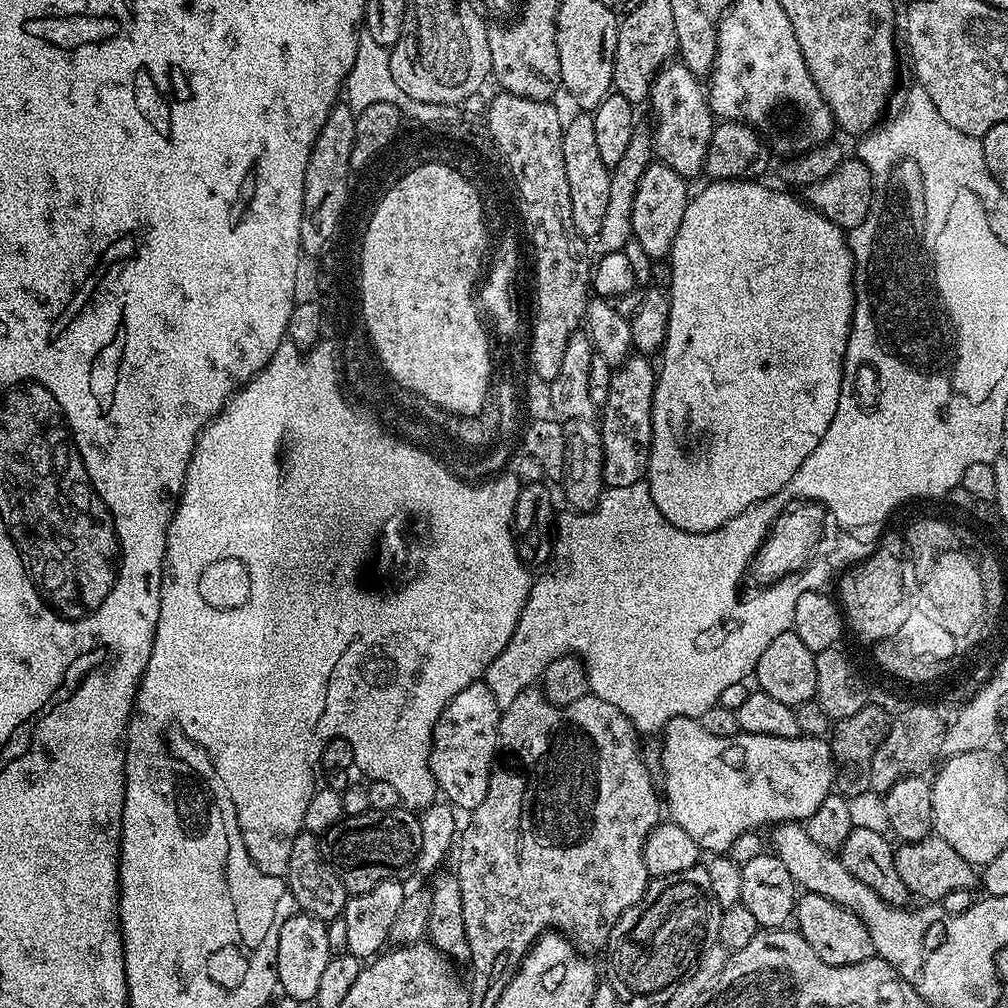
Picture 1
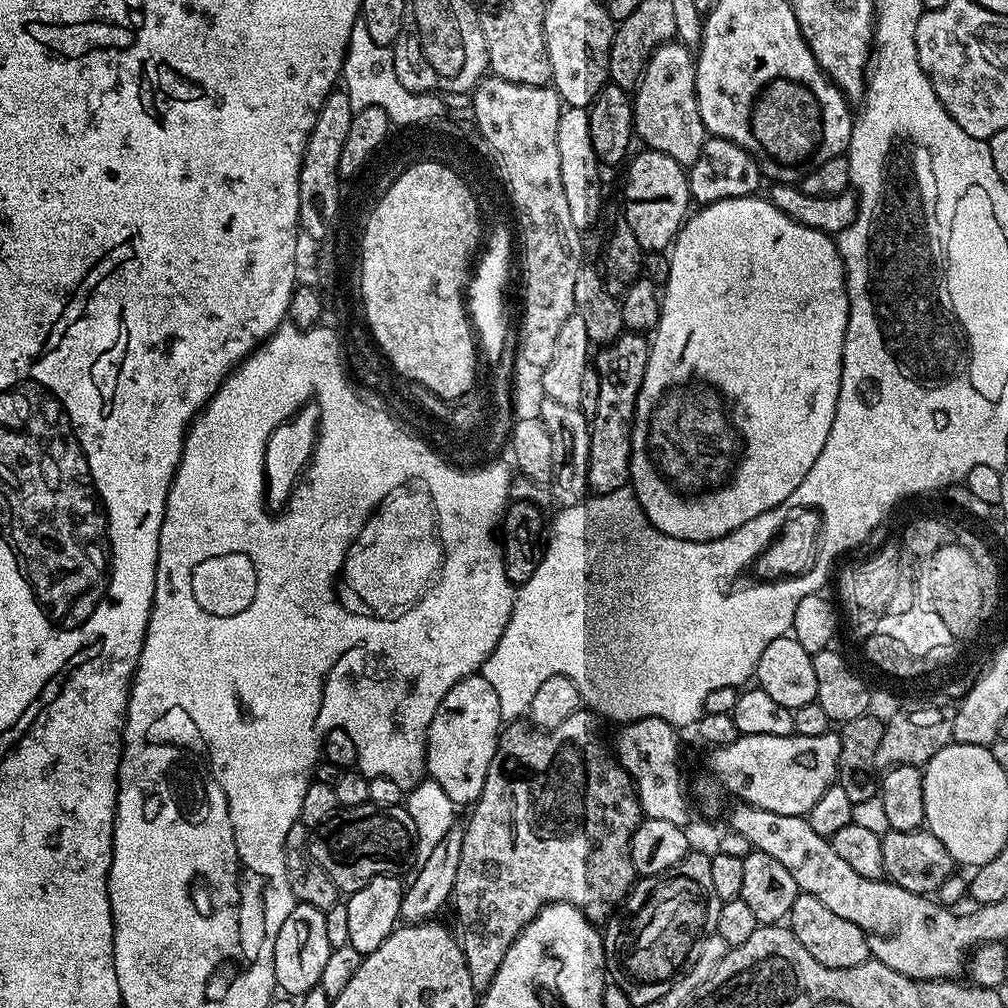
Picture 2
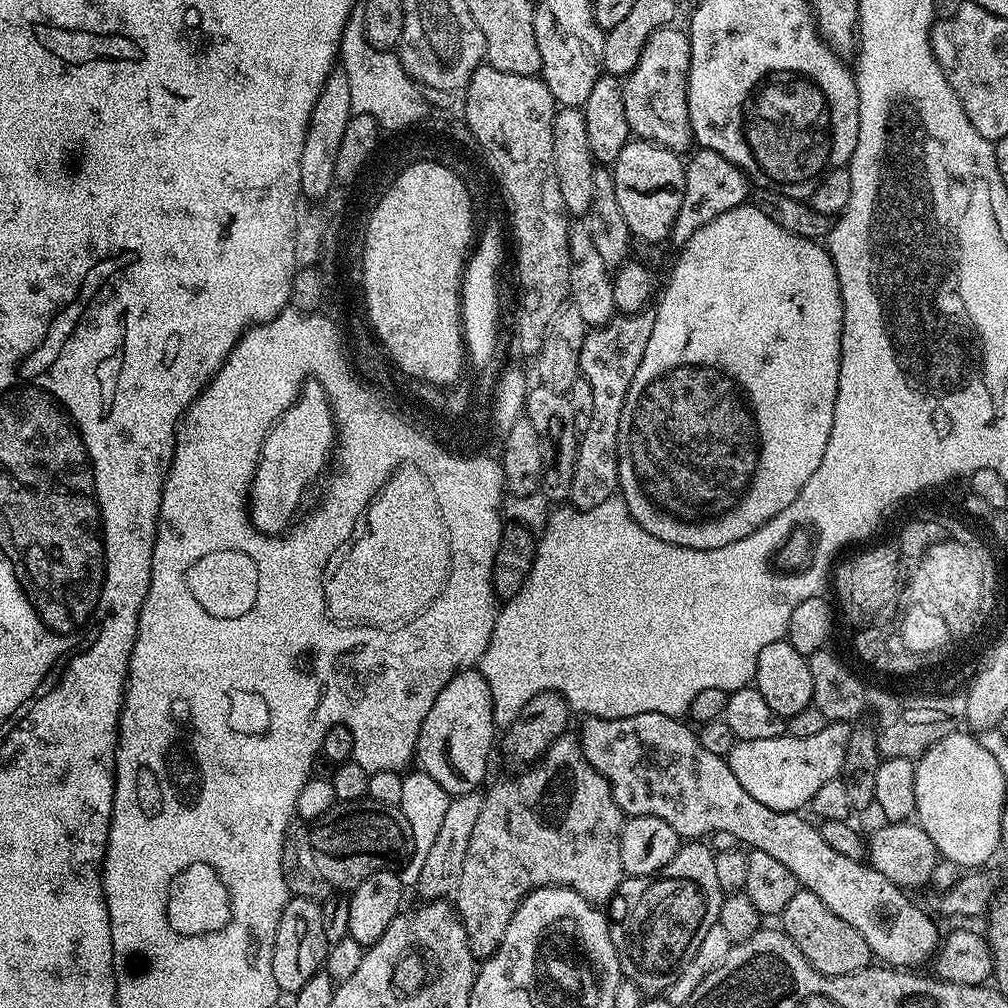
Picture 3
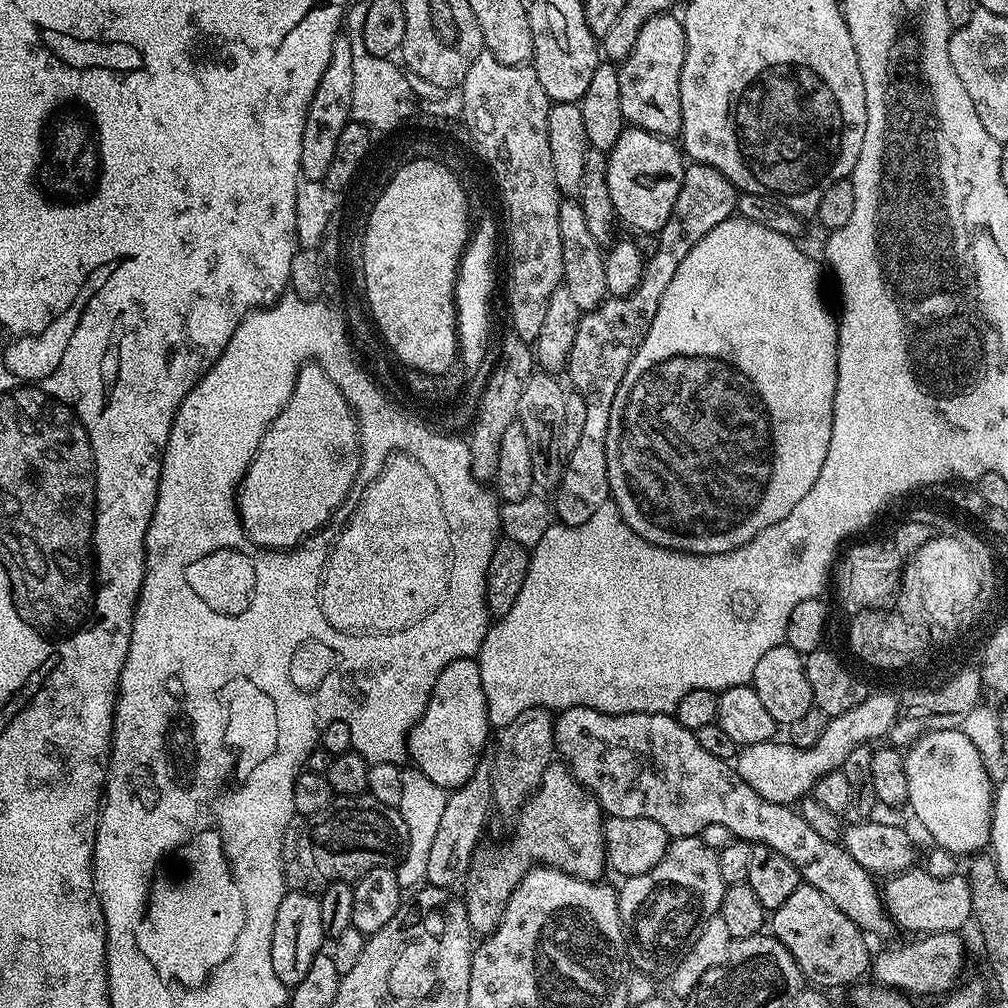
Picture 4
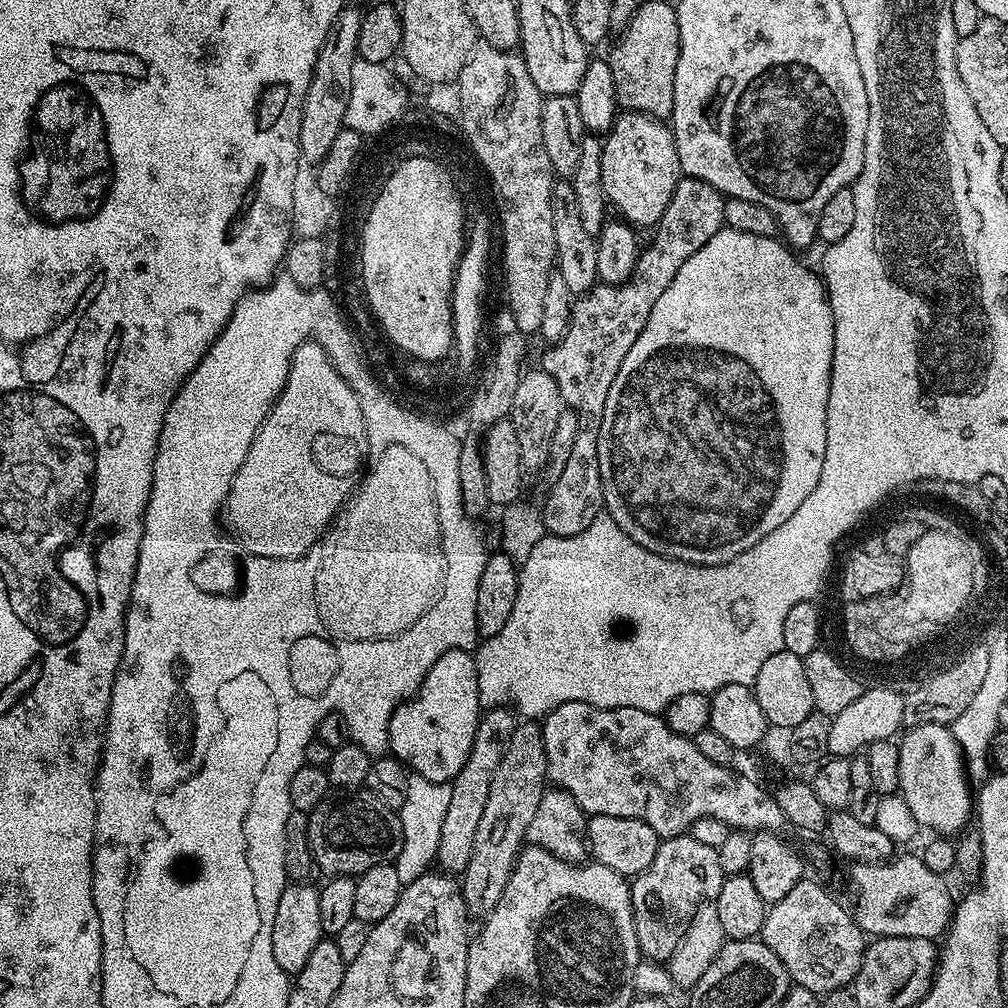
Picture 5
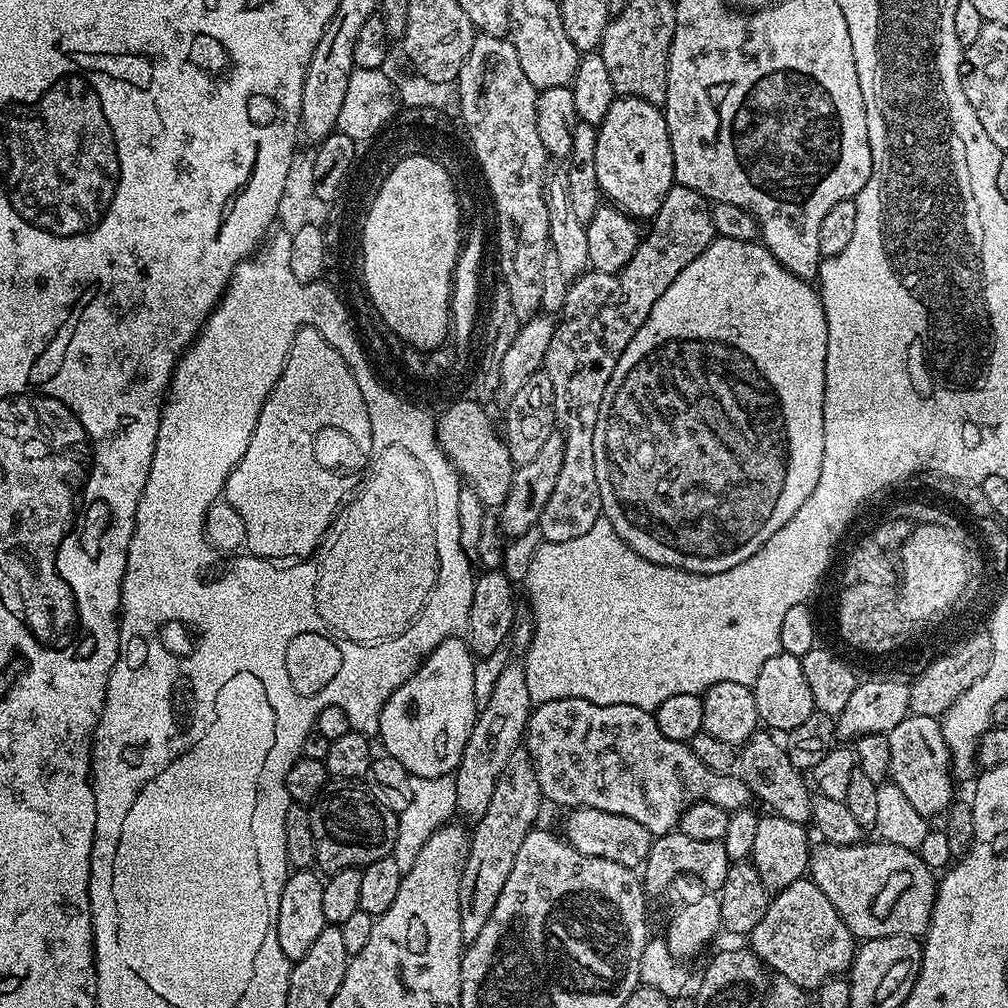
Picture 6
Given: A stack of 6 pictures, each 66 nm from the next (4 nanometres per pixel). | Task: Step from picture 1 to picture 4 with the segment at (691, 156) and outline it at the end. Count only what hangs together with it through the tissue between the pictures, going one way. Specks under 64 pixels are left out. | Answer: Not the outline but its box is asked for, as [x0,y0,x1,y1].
[618,12,686,137]

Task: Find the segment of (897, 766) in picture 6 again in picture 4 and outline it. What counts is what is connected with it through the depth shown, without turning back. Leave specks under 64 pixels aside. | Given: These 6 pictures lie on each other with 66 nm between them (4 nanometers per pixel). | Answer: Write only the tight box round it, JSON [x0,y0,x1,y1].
[904,728,994,854]

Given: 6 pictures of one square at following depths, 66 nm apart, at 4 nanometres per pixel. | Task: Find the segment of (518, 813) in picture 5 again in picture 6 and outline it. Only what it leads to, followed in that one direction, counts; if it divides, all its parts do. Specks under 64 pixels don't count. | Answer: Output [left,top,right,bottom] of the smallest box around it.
[458,750,544,945]

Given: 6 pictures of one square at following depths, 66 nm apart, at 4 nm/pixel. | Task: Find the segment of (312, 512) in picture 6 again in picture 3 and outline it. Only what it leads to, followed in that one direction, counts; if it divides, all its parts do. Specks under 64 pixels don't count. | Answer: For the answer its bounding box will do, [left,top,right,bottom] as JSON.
[248,379,338,534]

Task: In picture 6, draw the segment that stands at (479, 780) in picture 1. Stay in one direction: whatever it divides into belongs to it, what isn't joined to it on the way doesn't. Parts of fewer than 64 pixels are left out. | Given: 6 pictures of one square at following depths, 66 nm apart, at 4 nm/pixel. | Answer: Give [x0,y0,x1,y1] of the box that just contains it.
[378,638,478,777]

